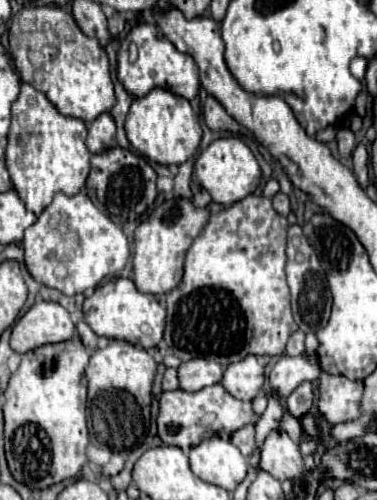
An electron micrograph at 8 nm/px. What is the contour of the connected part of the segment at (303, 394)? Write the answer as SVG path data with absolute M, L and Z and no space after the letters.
M310 381L298 385L298 389L294 389L294 393L290 393L290 397L286 397L288 413L296 419L306 415L312 409L312 403L314 403L314 385Z

